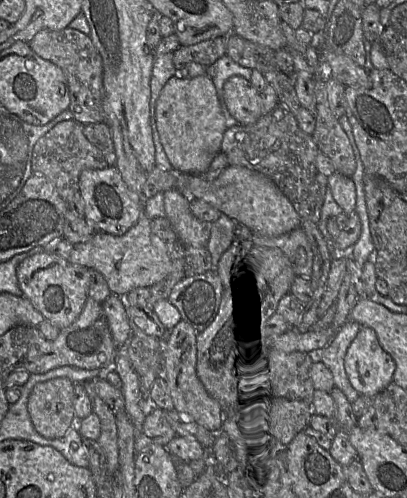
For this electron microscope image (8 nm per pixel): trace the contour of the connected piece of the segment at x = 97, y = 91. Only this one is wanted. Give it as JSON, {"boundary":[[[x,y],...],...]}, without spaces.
{"boundary":[[[70,27],[58,31],[43,29],[28,42],[28,45],[39,57],[62,69],[67,79],[70,97],[68,110],[73,119],[82,125],[102,123],[103,65],[91,38]]]}

